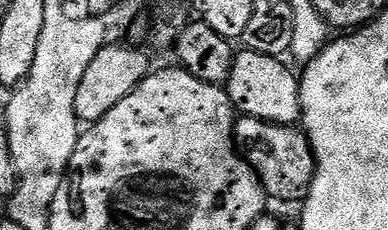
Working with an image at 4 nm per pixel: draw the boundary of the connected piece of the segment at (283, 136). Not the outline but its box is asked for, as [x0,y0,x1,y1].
[234,115,318,201]

